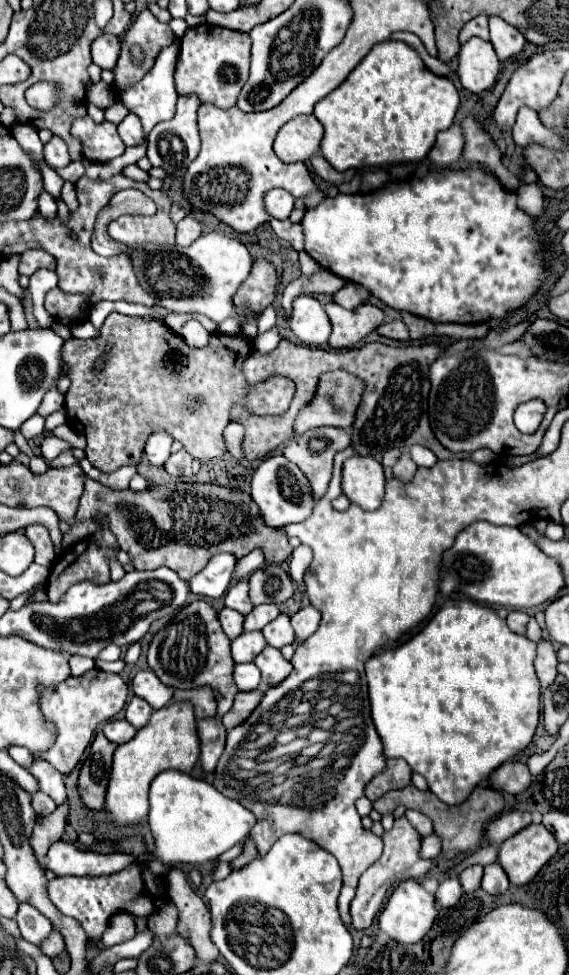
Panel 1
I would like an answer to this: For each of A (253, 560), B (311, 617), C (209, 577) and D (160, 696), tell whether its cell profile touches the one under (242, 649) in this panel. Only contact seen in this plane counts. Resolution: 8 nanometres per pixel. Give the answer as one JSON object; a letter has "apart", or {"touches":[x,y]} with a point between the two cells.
{"A":"apart","B":"apart","C":"apart","D":"apart"}

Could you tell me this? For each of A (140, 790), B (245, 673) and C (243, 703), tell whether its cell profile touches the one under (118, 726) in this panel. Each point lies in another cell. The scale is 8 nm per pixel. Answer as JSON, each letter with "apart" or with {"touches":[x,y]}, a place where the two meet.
{"A":{"touches":[129,739]},"B":"apart","C":"apart"}

